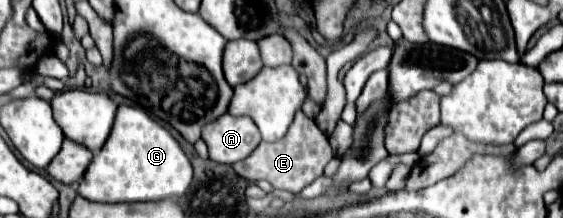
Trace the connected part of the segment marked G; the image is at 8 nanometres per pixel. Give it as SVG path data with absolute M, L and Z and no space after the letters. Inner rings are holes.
M121 104L105 146L93 156L85 170L85 186L79 194L93 202L145 202L185 194L193 168L177 140L138 104Z

